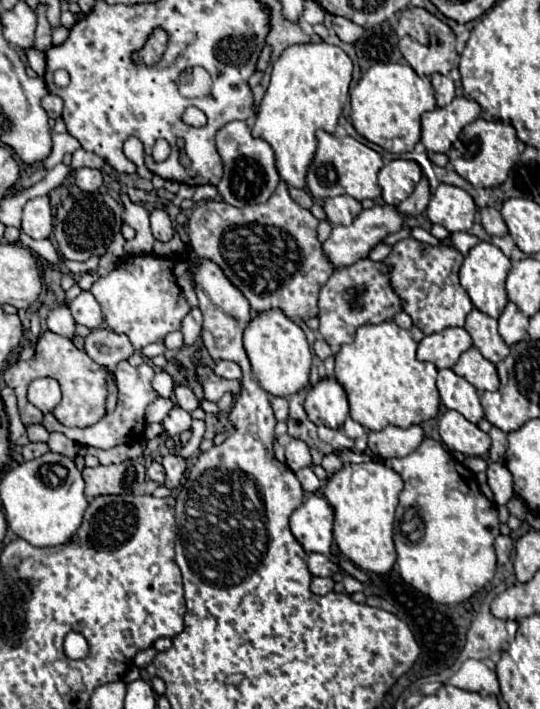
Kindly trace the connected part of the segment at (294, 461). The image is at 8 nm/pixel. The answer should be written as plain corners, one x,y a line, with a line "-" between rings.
293,438
287,446
285,446
285,460
287,460
287,466
297,472
305,466
311,466
311,454
309,454
309,446
303,442
303,440
297,440

